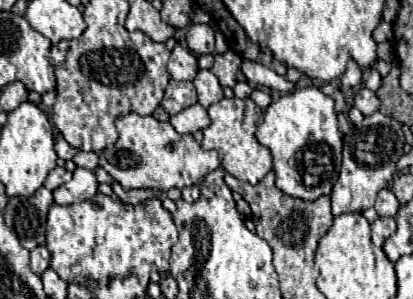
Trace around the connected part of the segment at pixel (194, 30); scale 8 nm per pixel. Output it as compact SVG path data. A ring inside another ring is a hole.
M191 24L187 32L189 50L197 56L213 54L215 46L215 26L213 24Z

